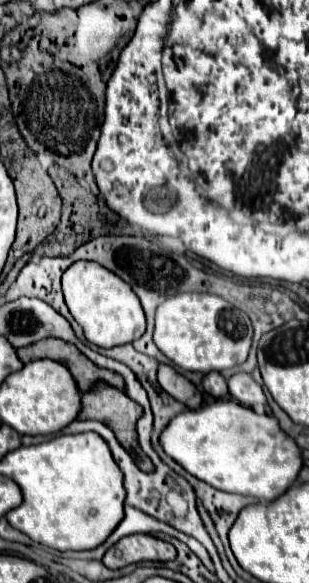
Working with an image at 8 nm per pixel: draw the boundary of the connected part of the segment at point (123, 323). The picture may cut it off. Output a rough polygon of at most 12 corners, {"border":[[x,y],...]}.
{"border":[[92,261],[62,275],[72,317],[98,347],[140,339],[140,299]]}

